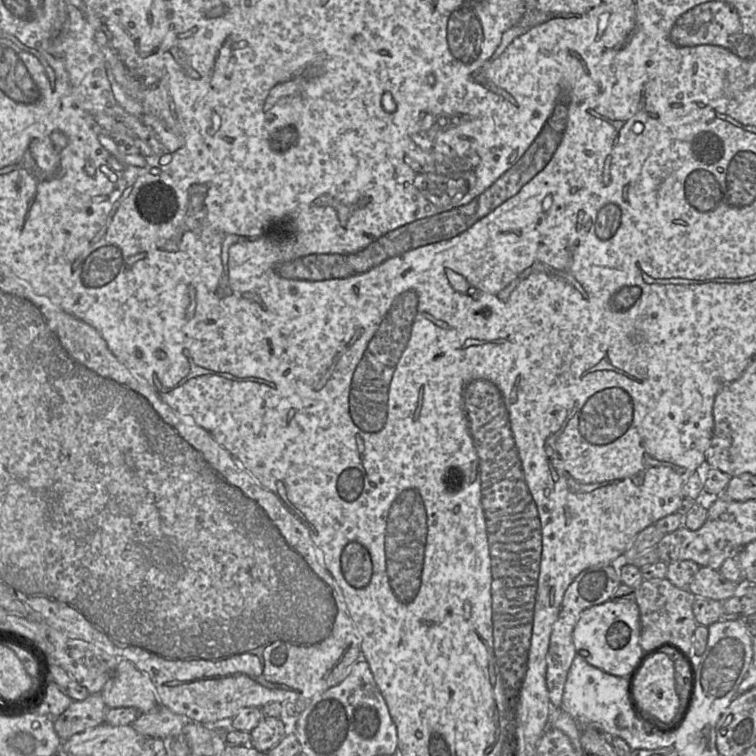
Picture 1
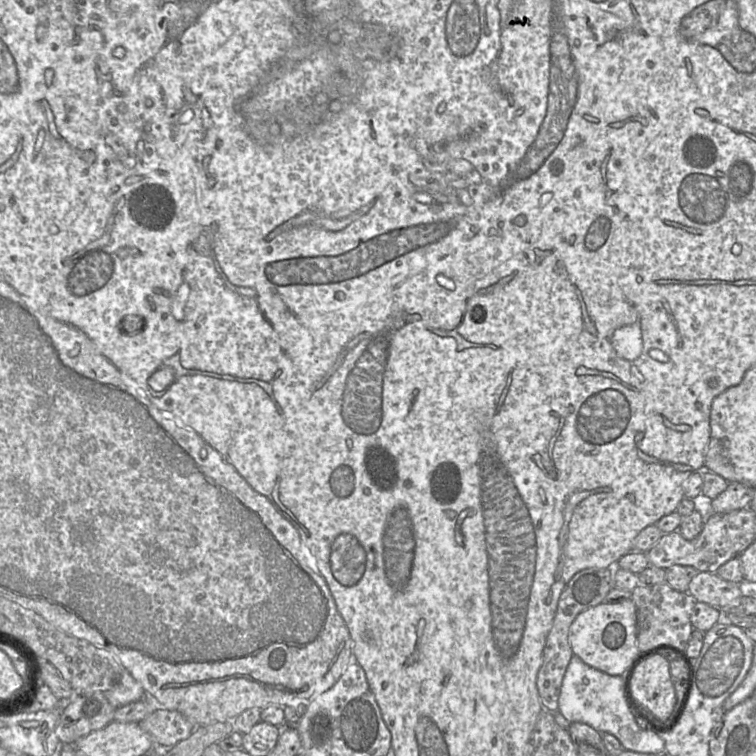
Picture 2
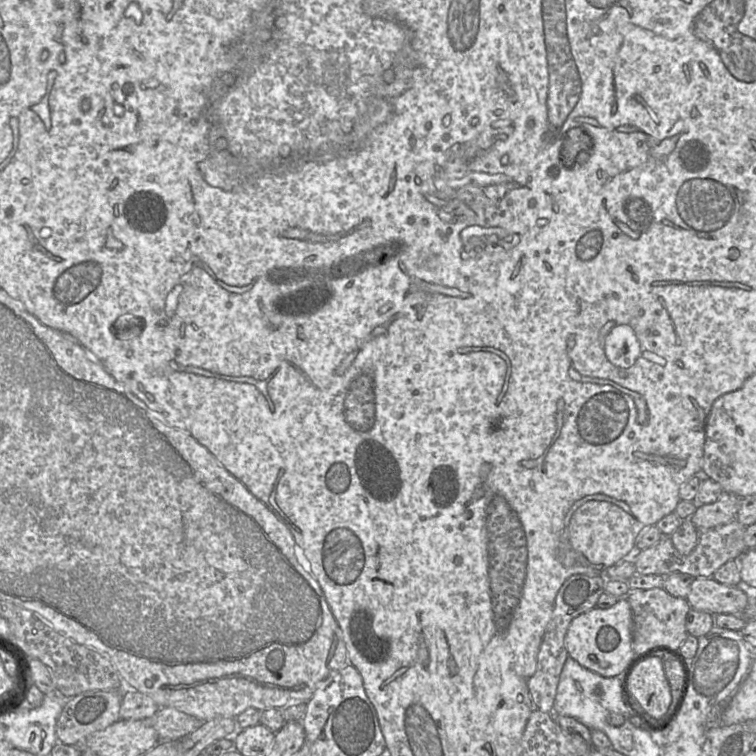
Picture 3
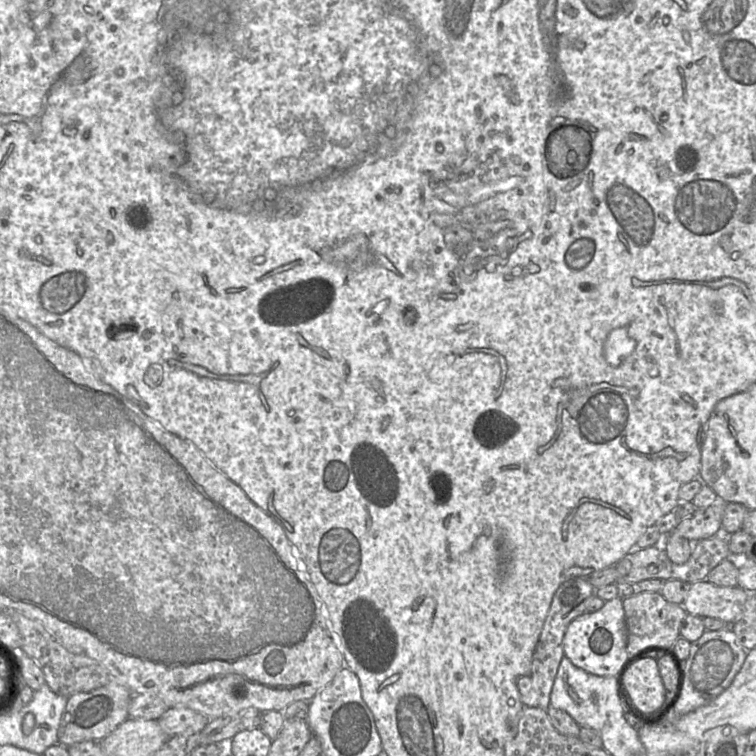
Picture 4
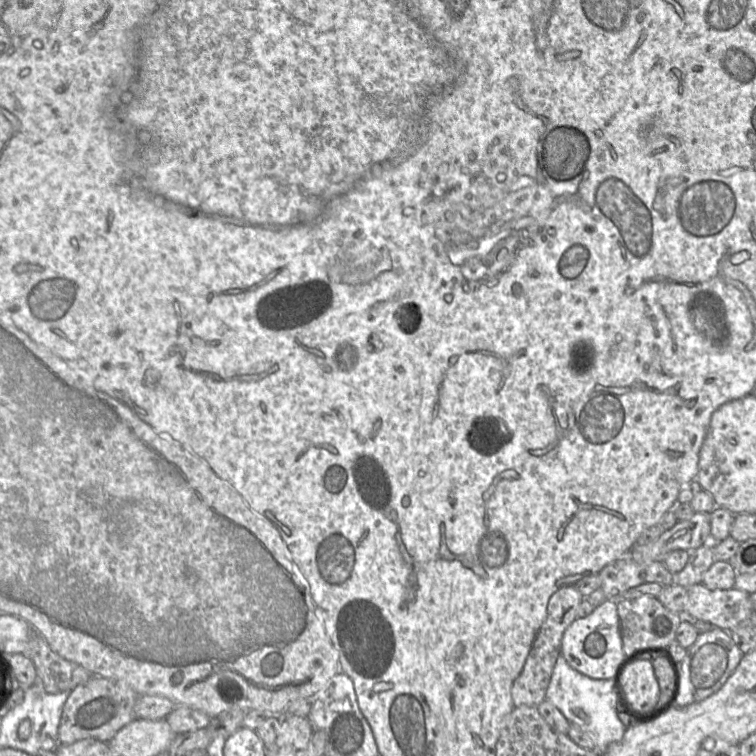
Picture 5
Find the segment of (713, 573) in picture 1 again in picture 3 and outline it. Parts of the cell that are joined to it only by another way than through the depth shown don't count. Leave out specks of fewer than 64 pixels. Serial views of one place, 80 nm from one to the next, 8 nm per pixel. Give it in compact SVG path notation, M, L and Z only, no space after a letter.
M712 577L694 578L687 596L691 608L709 612L711 614L734 614L743 615L748 604L748 595L737 586L728 586L719 583Z

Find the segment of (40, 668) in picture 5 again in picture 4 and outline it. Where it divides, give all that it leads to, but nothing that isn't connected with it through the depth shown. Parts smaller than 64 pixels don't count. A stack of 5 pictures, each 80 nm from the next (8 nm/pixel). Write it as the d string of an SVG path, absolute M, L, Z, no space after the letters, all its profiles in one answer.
M11 612L11 618L21 635L21 650L34 659L40 666L47 686L57 695L70 697L76 693L89 692L108 684L112 679L102 665L96 660L66 650L45 630L41 623L31 620L19 613Z

